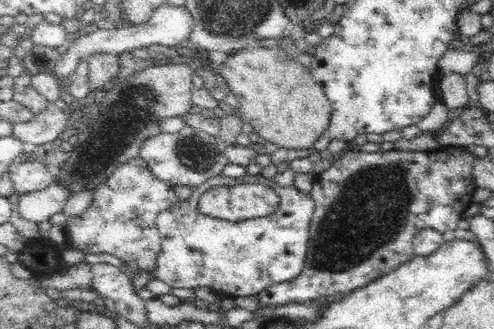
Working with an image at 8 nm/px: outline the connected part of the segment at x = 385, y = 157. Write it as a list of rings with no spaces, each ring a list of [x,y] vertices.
[[[444,147],[433,153],[384,151],[381,148],[374,153],[358,150],[337,156],[328,170],[315,177],[309,194],[314,201],[314,210],[302,273],[291,282],[276,284],[259,292],[260,307],[346,295],[410,261],[414,256],[411,252],[413,239],[420,230],[432,228],[443,234],[458,228],[460,219],[468,215],[467,208],[474,202],[472,196],[476,187],[472,172],[474,160],[476,156],[465,147]]]

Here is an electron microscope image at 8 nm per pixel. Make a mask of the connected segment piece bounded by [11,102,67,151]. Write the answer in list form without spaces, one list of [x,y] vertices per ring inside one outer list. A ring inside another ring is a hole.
[[[49,102],[32,120],[15,124],[11,134],[25,141],[24,151],[33,151],[37,146],[59,139],[67,127],[67,116],[62,109],[62,103]]]

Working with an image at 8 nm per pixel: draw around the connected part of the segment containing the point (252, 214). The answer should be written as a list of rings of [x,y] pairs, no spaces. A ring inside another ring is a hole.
[[[262,183],[214,187],[205,192],[199,210],[220,220],[246,220],[271,214],[279,208],[279,196]]]

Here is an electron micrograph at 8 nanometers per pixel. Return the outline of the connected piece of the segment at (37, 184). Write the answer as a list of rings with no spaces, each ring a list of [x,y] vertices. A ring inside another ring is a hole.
[[[36,160],[14,162],[8,170],[8,175],[14,183],[15,192],[22,194],[46,188],[52,183],[50,166]]]

